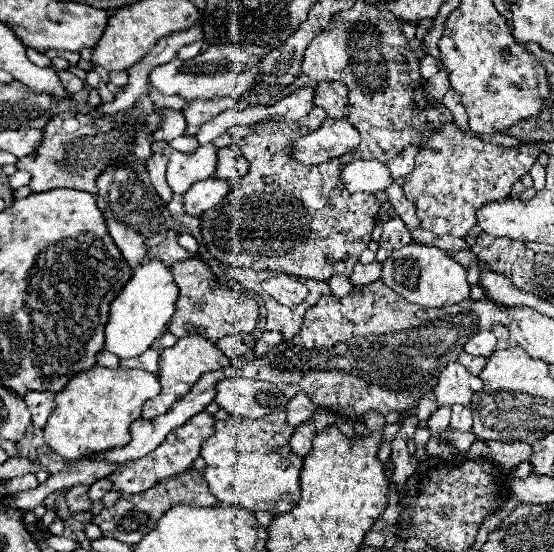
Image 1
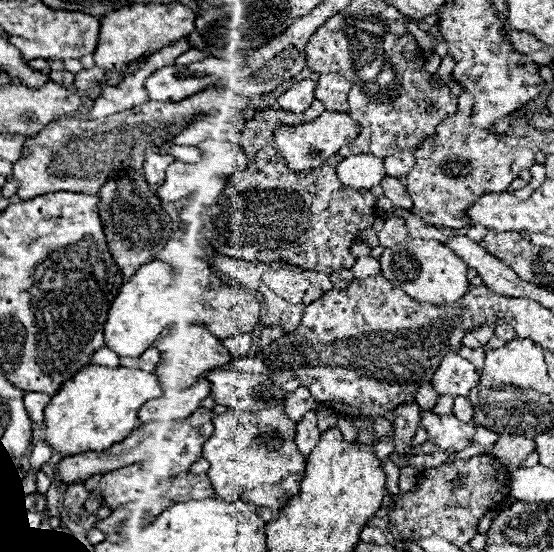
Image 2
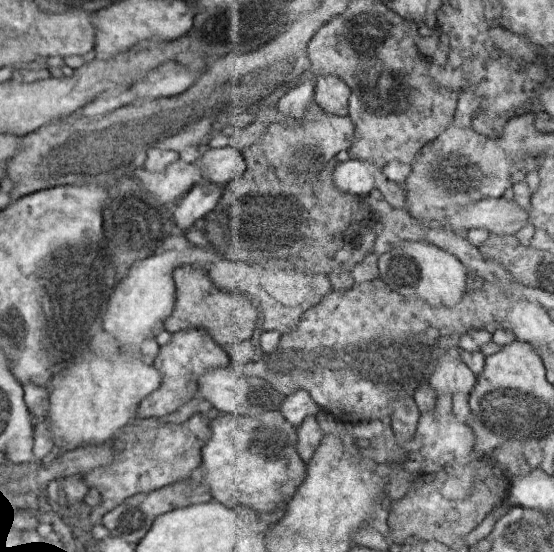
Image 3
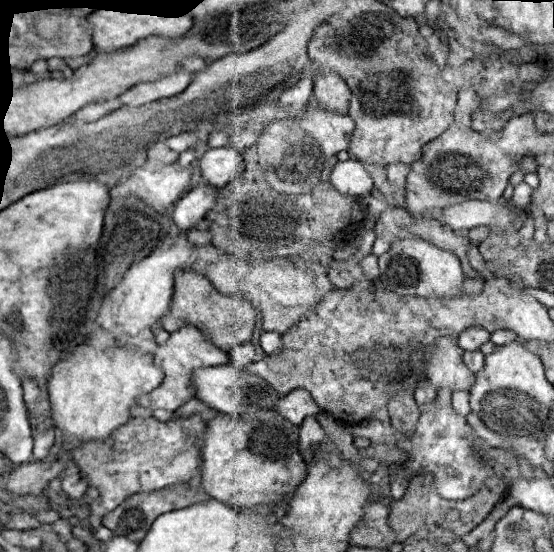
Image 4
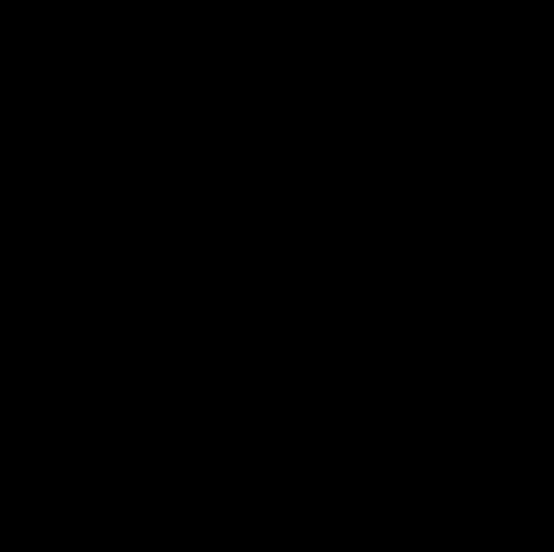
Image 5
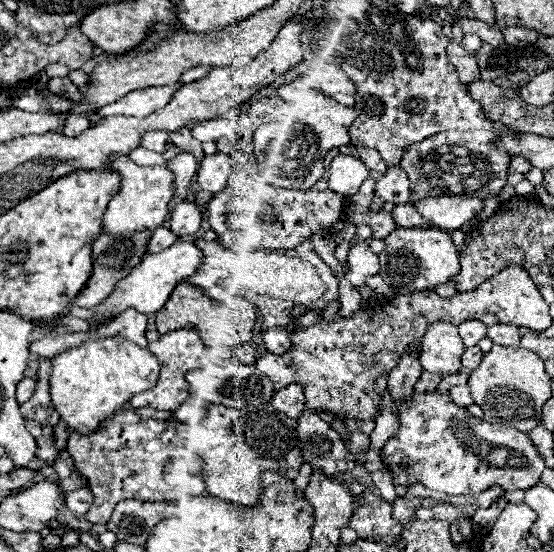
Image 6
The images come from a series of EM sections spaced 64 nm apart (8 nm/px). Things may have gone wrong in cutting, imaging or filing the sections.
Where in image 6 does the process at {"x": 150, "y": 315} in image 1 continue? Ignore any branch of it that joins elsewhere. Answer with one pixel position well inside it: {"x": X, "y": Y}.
{"x": 148, "y": 288}

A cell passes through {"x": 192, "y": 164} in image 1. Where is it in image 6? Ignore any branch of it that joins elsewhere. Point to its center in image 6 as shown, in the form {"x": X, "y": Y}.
{"x": 143, "y": 204}

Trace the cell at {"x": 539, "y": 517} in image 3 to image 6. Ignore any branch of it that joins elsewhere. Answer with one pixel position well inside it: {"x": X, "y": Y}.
{"x": 507, "y": 541}

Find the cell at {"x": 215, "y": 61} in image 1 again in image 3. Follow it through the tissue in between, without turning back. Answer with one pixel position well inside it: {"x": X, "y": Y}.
{"x": 172, "y": 80}

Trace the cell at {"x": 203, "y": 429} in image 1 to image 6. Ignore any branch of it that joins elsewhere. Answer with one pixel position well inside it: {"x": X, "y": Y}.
{"x": 131, "y": 458}

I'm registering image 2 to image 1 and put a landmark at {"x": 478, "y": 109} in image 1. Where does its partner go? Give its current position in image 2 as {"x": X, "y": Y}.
{"x": 479, "y": 104}

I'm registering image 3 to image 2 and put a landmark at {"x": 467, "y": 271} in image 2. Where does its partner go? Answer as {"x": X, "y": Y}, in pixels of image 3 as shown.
{"x": 466, "y": 276}

